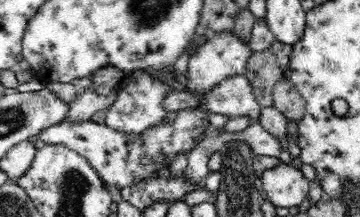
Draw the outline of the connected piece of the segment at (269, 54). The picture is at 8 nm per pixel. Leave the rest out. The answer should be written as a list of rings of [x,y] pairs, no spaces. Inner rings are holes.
[[[274,41],[274,45],[270,47],[270,51],[264,51],[264,53],[253,53],[248,59],[246,65],[245,75],[252,84],[255,99],[258,103],[264,107],[272,107],[273,87],[282,80],[282,73],[289,67],[290,57],[293,51],[293,47],[284,45],[280,41]]]

